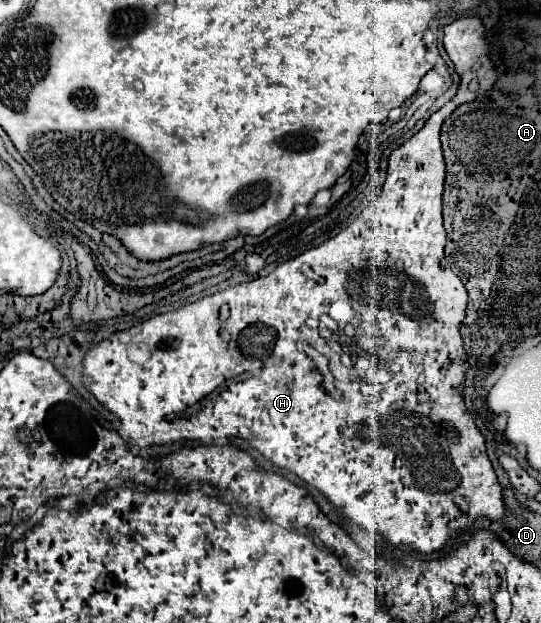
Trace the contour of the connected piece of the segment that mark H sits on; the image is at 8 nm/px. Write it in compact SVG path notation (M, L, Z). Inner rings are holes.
M467 16L467 18L459 18L453 24L445 26L445 36L443 36L443 44L445 50L451 58L451 62L455 64L455 70L459 70L461 76L461 88L457 92L457 96L445 104L441 110L437 110L427 122L425 126L413 136L409 138L403 146L399 146L397 150L391 152L389 156L389 170L387 170L387 180L383 184L383 190L379 184L379 169L380 160L385 149L398 138L395 138L398 132L401 132L401 127L392 124L384 130L384 141L381 143L369 143L369 152L367 154L367 172L372 176L365 190L360 193L355 200L355 215L357 218L343 230L339 232L335 238L329 238L327 242L323 242L317 248L311 248L307 252L303 252L297 258L291 260L283 260L281 266L277 266L269 276L265 278L257 278L251 282L243 282L231 288L225 288L217 294L205 296L197 302L185 304L179 310L171 310L159 316L153 316L141 324L135 324L123 332L115 332L109 338L103 338L99 344L93 344L85 356L83 356L83 372L81 372L81 384L95 396L95 400L99 404L103 404L113 416L119 418L119 422L125 428L125 436L123 440L127 444L135 444L139 450L151 448L151 446L165 446L165 444L183 444L183 442L197 442L197 444L213 444L213 442L225 442L231 438L241 438L247 440L251 444L251 448L255 448L259 454L263 454L271 464L285 468L289 472L293 472L295 476L299 476L301 480L305 480L309 486L317 488L327 500L329 504L339 510L345 518L349 518L351 522L359 524L363 530L373 532L373 534L381 534L391 546L411 546L413 552L417 554L433 554L439 552L441 548L445 548L451 540L459 538L463 534L465 522L475 524L477 518L487 518L491 522L499 522L501 526L505 524L505 504L503 504L503 490L497 482L495 470L487 458L485 452L485 440L479 432L479 428L475 426L471 414L467 412L465 404L463 404L463 374L467 372L469 364L465 362L465 350L463 350L463 340L459 334L459 324L465 320L465 306L467 306L467 290L461 282L461 278L451 270L447 258L445 258L445 244L447 244L447 234L443 228L443 184L445 184L445 160L443 160L443 148L441 148L441 128L443 122L455 112L455 108L459 108L461 104L473 102L477 100L479 94L485 94L487 90L491 90L499 78L497 68L491 60L491 46L487 40L487 32L483 22L477 16ZM477 78L477 94L471 92L471 82ZM335 300L345 300L351 304L351 308L355 308L355 312L359 312L359 320L363 324L363 328L359 328L358 338L359 345L362 345L363 354L357 354L358 358L354 364L354 368L359 377L368 382L370 379L377 379L377 384L369 386L369 404L355 404L353 408L343 404L341 400L335 400L322 388L322 375L315 367L315 364L297 350L297 342L299 342L299 334L305 328L305 320L307 318L315 318L321 316L319 321L325 325L333 334L339 337L340 341L347 341L347 336L339 329L338 323L327 314L329 304L333 304ZM429 416L429 422L423 422L423 418Z

